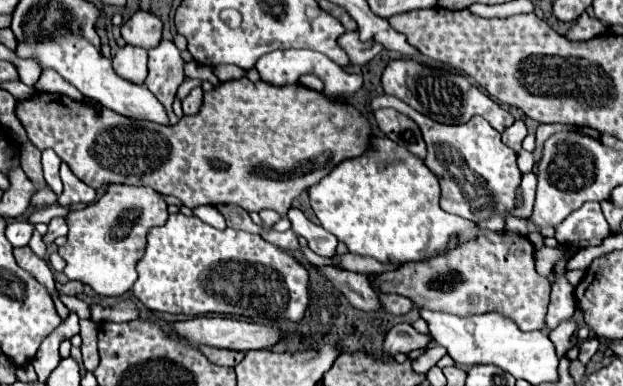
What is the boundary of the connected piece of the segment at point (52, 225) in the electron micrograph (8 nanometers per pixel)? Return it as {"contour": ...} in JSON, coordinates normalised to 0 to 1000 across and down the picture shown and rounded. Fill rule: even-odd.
{"contour":[[[87,562],[87,567],[77,578],[77,598],[74,598],[74,609],[67,609],[67,624],[71,624],[74,635],[80,635],[80,630],[87,630],[90,614],[106,609],[106,604],[109,604],[109,588],[106,588],[103,562]]]}

